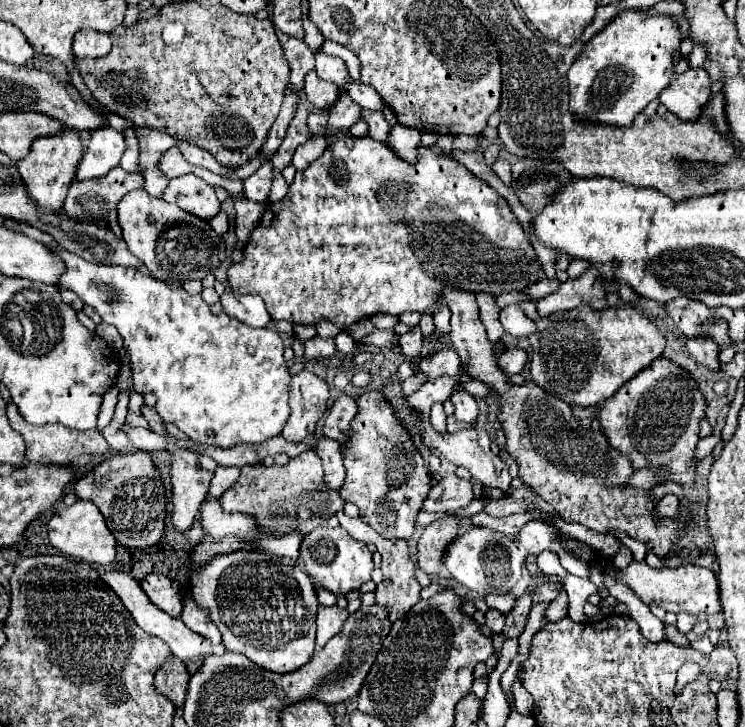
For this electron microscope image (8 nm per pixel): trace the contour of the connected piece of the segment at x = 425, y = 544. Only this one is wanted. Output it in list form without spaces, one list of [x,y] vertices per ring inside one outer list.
[[[443,513],[439,519],[435,519],[423,529],[423,535],[419,539],[417,563],[429,577],[433,579],[437,577],[445,543],[457,537],[459,531],[461,531],[461,517],[455,513]]]

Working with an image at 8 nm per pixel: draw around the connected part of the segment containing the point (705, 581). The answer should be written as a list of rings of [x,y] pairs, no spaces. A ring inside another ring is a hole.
[[[535,517],[537,521],[549,525],[553,529],[553,533],[559,537],[561,545],[573,553],[573,557],[577,557],[585,567],[593,567],[593,569],[599,569],[603,575],[609,575],[613,577],[615,581],[627,585],[645,605],[659,605],[663,607],[665,611],[671,611],[671,613],[689,613],[689,615],[699,615],[699,613],[707,613],[707,615],[719,615],[723,613],[723,607],[721,607],[721,601],[719,601],[719,581],[715,577],[715,573],[711,569],[705,569],[705,567],[697,567],[693,563],[687,563],[687,565],[681,565],[681,567],[665,567],[665,569],[655,569],[655,567],[649,567],[647,561],[631,561],[625,569],[619,569],[613,559],[605,559],[601,553],[597,553],[591,545],[583,543],[583,541],[577,541],[575,537],[569,537],[567,533],[563,533],[561,529],[557,529],[557,525],[553,523],[553,519],[549,517]]]

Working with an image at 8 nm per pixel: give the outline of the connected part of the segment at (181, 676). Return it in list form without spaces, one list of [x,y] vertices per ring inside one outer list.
[[[175,657],[173,661],[167,661],[155,675],[155,689],[165,695],[175,709],[183,709],[185,695],[187,695],[187,681],[189,681],[187,667]]]

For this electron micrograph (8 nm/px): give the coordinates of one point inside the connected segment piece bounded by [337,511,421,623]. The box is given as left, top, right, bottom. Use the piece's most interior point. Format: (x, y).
(398, 592)

